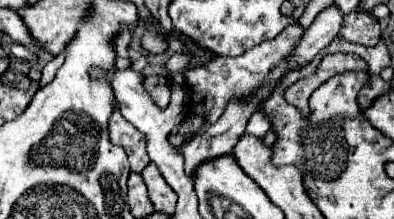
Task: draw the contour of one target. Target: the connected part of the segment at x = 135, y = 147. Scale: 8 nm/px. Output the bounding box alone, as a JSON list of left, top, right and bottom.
[110,111,150,173]

